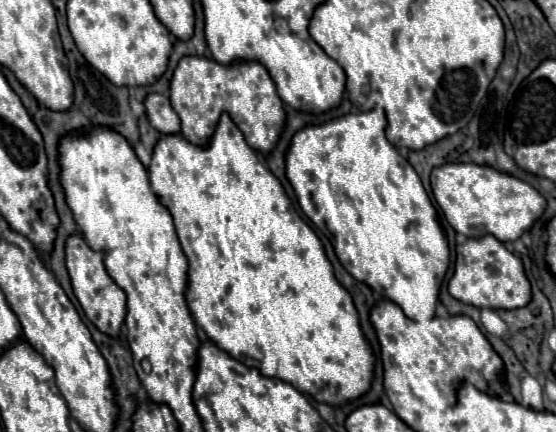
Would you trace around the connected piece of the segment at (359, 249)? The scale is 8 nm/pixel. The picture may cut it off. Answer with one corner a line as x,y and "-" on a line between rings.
382,109
348,113
322,125
306,125
294,133
286,151
286,177
298,197
304,215
318,227
326,229
338,261
344,269
364,281
374,291
394,301
408,319
428,321
434,317
440,279
444,279
450,251
448,241
438,225
436,209
426,195
420,177
412,165
396,151
384,135
386,117

